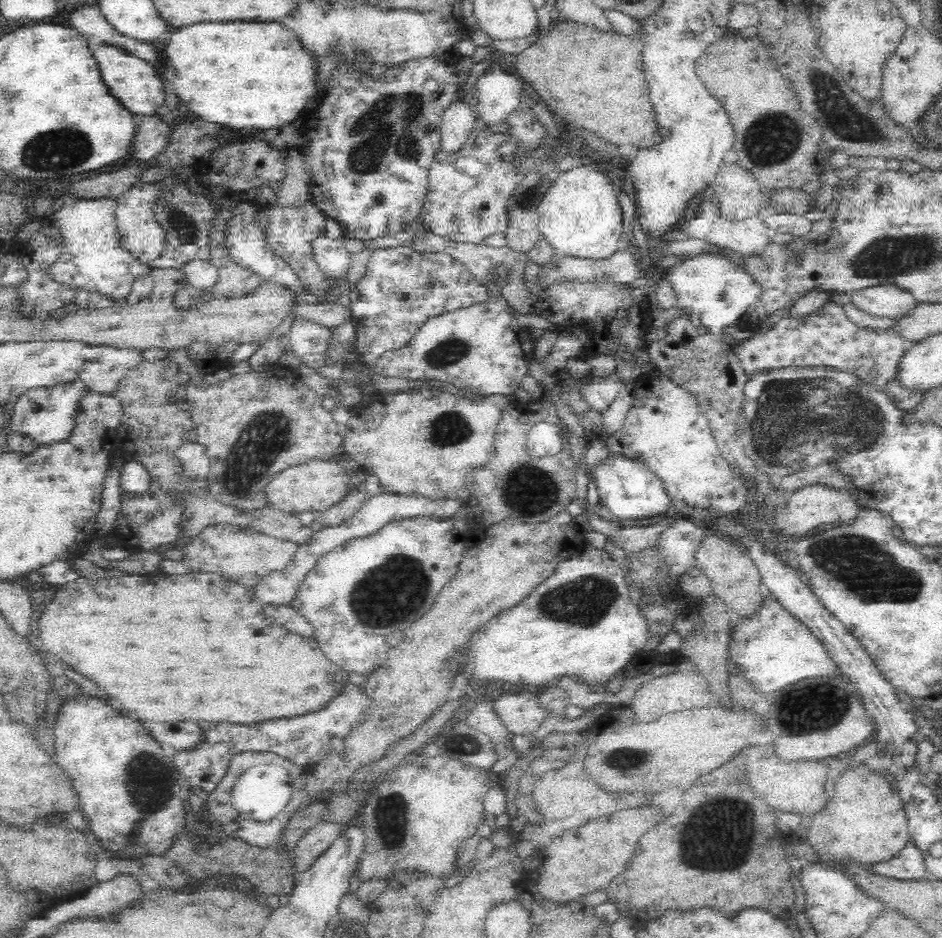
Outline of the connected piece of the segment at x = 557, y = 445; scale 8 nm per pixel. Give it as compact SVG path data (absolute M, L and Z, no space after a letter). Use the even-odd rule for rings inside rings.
M540 422L532 426L528 434L528 452L535 458L556 454L562 448L562 437L558 435L558 426L553 422Z

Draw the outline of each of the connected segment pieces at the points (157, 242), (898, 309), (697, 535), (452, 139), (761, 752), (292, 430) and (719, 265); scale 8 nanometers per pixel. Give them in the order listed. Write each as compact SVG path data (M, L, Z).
M140 182L116 199L113 225L119 236L120 248L142 265L155 259L163 247L164 231L158 226L149 209L159 190L160 187L154 183Z
M894 283L864 288L852 295L857 308L878 316L878 318L895 319L898 322L910 317L916 310L918 302L914 293Z
M680 512L676 514L676 520L672 522L672 525L660 534L657 544L662 547L662 553L666 555L666 559L672 563L672 569L676 573L684 574L690 567L692 560L694 560L694 551L698 548L705 530L698 527L694 520L686 520L686 518L680 520L678 516L680 516Z
M462 100L450 106L441 120L439 152L456 154L475 132L473 112Z
M758 748L758 752L744 752L745 771L744 776L749 782L752 792L764 800L776 812L788 814L801 814L802 817L811 821L813 816L824 808L828 802L826 796L826 772L828 767L820 760L802 760L798 762L782 764L774 748Z
M274 363L267 370L235 373L215 386L206 387L200 378L194 378L185 390L186 404L190 406L186 411L188 429L196 436L193 442L203 448L210 461L210 472L205 478L209 493L220 504L235 508L239 513L271 507L266 488L284 468L318 458L343 457L347 425L334 421L332 414L324 409L323 399L305 385L297 371L285 364Z
M702 254L678 262L664 274L671 282L678 302L675 304L681 317L689 318L704 333L722 336L725 328L735 327L737 320L751 313L760 302L762 286L743 267L723 254Z

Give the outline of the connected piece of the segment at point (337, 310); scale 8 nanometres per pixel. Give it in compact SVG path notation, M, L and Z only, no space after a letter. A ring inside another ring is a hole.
M321 301L318 304L303 304L300 308L296 307L293 313L296 319L305 319L326 330L352 320L351 310L343 302L329 304Z

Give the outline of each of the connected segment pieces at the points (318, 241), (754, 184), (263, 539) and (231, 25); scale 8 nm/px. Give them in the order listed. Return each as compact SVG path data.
M324 226L315 234L309 244L313 261L324 279L335 281L348 270L351 254L343 245L343 238L329 238L328 230Z
M720 163L710 188L716 188L720 211L724 219L758 219L763 203L761 186L752 173L740 163Z
M214 525L199 534L184 547L183 561L195 572L221 574L240 585L256 586L268 572L284 570L293 560L299 544L294 541L277 539L248 526Z
M200 22L200 24L192 24L188 28L182 28L180 32L176 34L170 34L167 37L170 42L166 43L166 58L163 58L163 66L168 70L168 74L172 76L172 84L174 84L174 90L176 94L182 98L182 102L196 114L200 114L204 120L208 122L214 122L214 124L224 124L223 127L244 128L251 131L266 132L272 128L283 128L288 124L294 123L297 119L305 117L304 110L309 105L313 104L313 101L317 101L320 97L322 90L320 90L320 83L318 83L318 59L316 55L308 50L302 48L300 40L296 38L296 34L292 32L292 29L285 27L283 24L276 22L228 22L228 24L220 24L220 22Z

